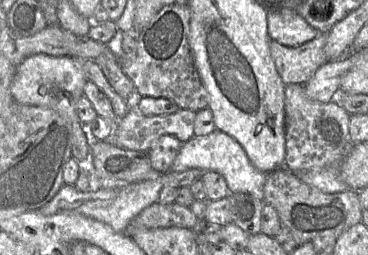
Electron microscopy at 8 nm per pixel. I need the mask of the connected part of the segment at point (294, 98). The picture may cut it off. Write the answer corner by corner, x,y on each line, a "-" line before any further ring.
303,84
286,85
284,108
286,154
283,167
292,173
301,173
340,165
352,146
350,114
335,100
322,103
310,99

